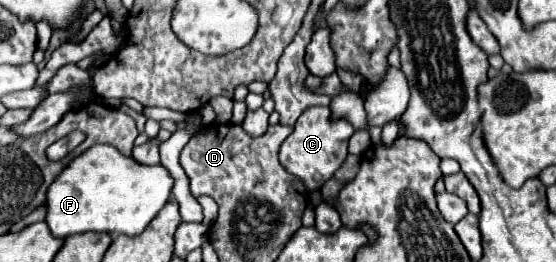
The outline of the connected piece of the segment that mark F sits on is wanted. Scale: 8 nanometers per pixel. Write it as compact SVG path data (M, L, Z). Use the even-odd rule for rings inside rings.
M98 144L76 156L46 192L46 224L56 238L82 232L138 236L170 200L172 176L164 166L142 166L122 156L114 146Z

